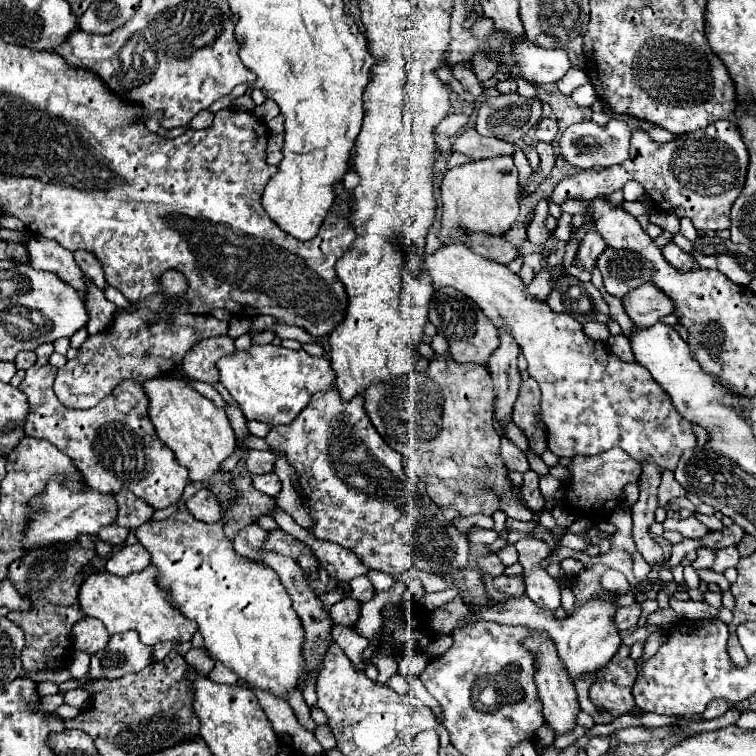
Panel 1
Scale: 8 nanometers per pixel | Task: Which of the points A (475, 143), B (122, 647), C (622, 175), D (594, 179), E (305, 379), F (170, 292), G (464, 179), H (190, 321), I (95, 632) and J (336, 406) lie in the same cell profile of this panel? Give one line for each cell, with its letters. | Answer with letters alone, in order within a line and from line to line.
A
B
C D
E
F H
G
I
J

